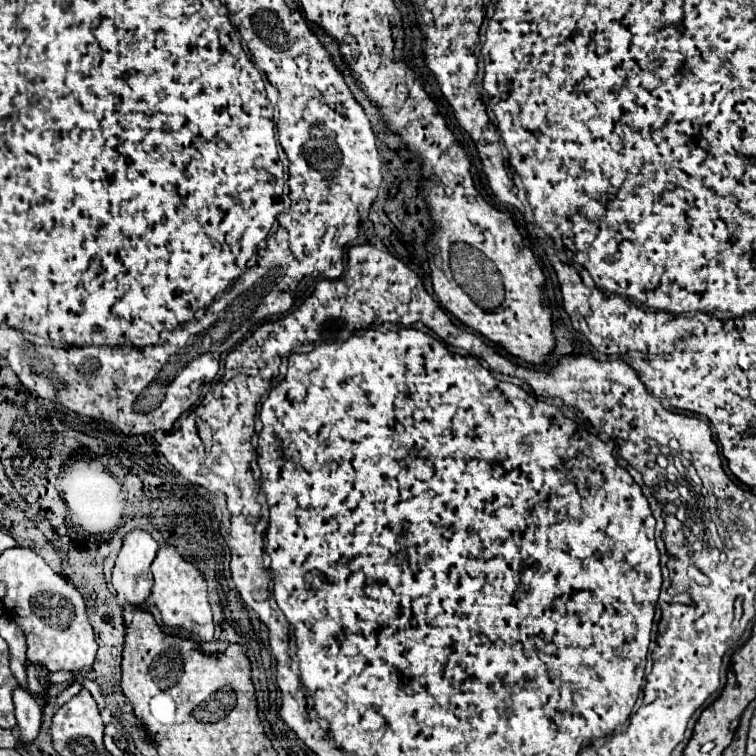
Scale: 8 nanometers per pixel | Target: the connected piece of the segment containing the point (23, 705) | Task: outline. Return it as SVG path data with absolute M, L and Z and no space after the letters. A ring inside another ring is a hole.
M15 687L13 689L13 703L15 703L15 717L17 717L17 729L19 729L19 739L29 745L41 727L41 703L31 697L25 689Z

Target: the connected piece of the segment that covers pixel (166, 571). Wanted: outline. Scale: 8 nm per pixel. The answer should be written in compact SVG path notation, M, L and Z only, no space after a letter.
M161 547L153 565L151 565L155 585L153 585L153 601L161 611L161 619L167 627L179 629L197 641L213 641L213 615L207 601L207 583L203 575L187 563L173 547Z

